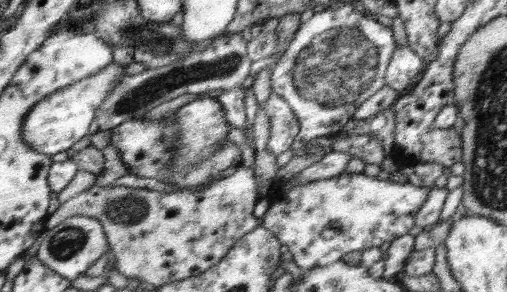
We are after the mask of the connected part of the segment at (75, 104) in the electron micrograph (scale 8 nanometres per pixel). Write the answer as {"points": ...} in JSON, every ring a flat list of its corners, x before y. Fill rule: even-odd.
{"points":[[115,61,101,73,47,96,45,100,37,104,37,107,33,108,33,111,29,112,29,117,24,122,24,141,31,145,33,150,39,150,40,153,51,157,64,151,69,152,74,145,91,134,101,106,105,104,105,100,109,99,113,90,117,88,117,84,121,84,125,76,129,76,127,65,121,66]]}

